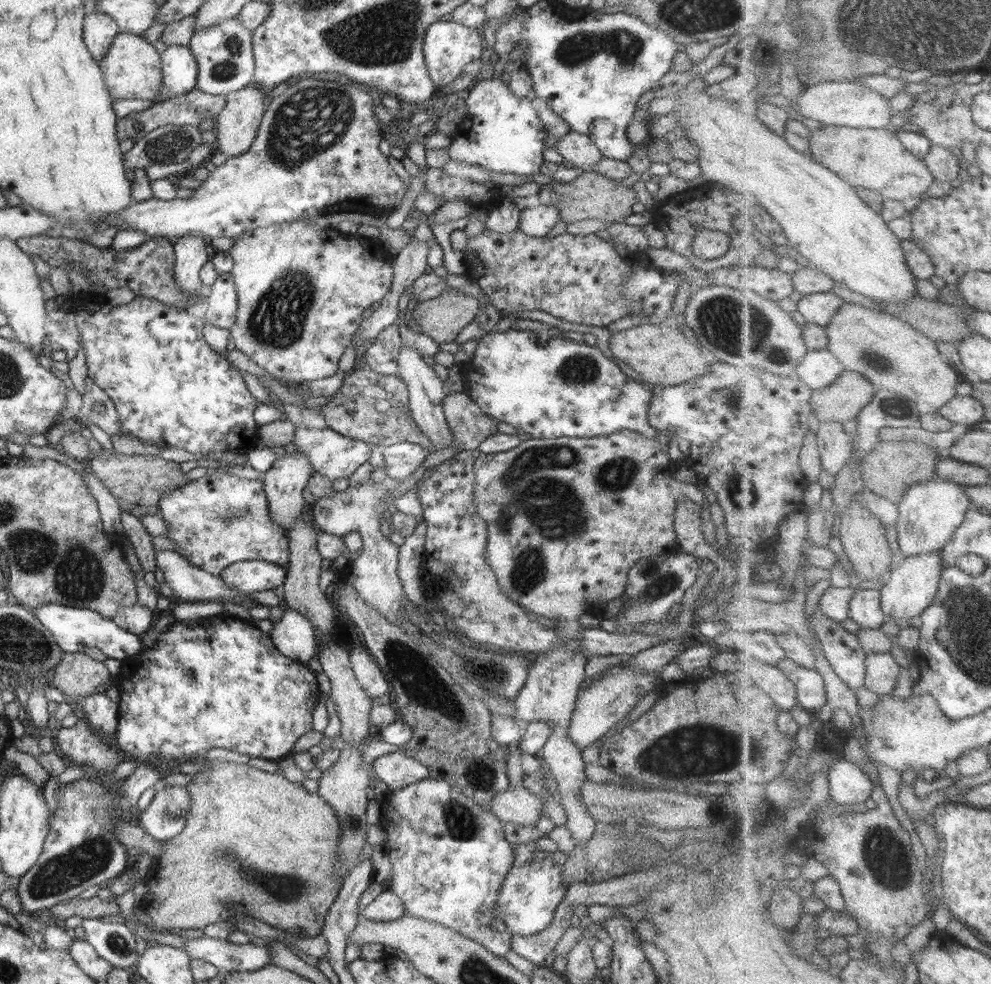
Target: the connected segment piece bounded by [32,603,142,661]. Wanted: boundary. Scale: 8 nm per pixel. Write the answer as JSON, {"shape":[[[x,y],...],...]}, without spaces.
{"shape":[[[48,603],[32,610],[36,618],[52,633],[56,644],[65,653],[83,652],[87,646],[101,650],[108,658],[124,660],[142,650],[140,635],[120,628],[112,619],[104,618],[90,609],[79,609]]]}

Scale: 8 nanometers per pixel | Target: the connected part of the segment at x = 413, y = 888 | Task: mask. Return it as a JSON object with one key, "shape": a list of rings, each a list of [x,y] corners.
{"shape":[[[424,779],[406,788],[390,791],[380,798],[380,823],[387,837],[385,850],[392,865],[390,891],[402,900],[408,915],[442,925],[478,942],[495,956],[504,957],[510,949],[510,932],[500,934],[490,929],[494,906],[506,874],[512,870],[514,849],[504,837],[504,823],[482,805],[474,802],[449,782]]]}

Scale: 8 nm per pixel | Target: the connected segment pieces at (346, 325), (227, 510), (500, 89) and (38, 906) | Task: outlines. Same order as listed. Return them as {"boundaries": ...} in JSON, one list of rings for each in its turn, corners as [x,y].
{"boundaries":[[[[304,220],[254,228],[234,242],[228,254],[234,261],[229,273],[237,290],[237,317],[229,328],[235,348],[283,382],[304,384],[336,373],[340,357],[363,321],[362,312],[390,290],[394,256],[380,240],[349,236],[327,226],[326,230],[308,228]]],[[[214,470],[203,478],[186,483],[176,490],[167,492],[159,500],[159,517],[168,525],[168,539],[176,543],[177,552],[190,564],[219,575],[221,570],[242,561],[266,561],[285,567],[289,564],[289,541],[287,534],[271,521],[269,501],[263,489],[262,478],[255,481],[238,478],[224,470]]],[[[502,73],[496,76],[492,76],[489,79],[484,79],[481,81],[475,81],[469,90],[463,95],[463,102],[468,106],[468,113],[466,120],[464,122],[459,123],[456,126],[456,131],[452,135],[451,143],[448,147],[449,155],[451,159],[461,160],[461,162],[467,162],[468,164],[475,164],[475,166],[481,166],[489,172],[500,172],[502,174],[513,174],[513,175],[535,175],[540,173],[541,164],[545,161],[543,157],[543,150],[547,147],[544,143],[546,140],[546,128],[542,123],[540,123],[540,119],[538,119],[537,111],[532,107],[532,105],[527,103],[527,100],[516,96],[507,85],[507,78],[503,77]]],[[[150,763],[137,764],[134,773],[126,777],[123,784],[115,792],[107,792],[105,786],[98,781],[83,778],[66,784],[60,798],[57,798],[57,815],[51,815],[50,830],[43,844],[42,854],[32,869],[20,878],[17,893],[22,904],[22,910],[26,914],[35,915],[38,910],[50,909],[58,903],[68,902],[90,887],[108,884],[111,880],[120,876],[128,866],[128,855],[124,846],[113,830],[118,821],[124,821],[130,814],[130,809],[136,806],[137,800],[148,788],[152,788],[168,770],[162,770]]]]}

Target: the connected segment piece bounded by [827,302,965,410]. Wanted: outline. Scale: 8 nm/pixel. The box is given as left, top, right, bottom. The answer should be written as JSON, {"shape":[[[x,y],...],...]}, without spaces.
{"shape":[[[845,302],[827,326],[827,331],[830,339],[829,349],[846,365],[847,370],[864,374],[879,388],[904,394],[916,402],[924,398],[928,404],[936,406],[939,410],[958,397],[956,386],[965,380],[964,371],[944,360],[942,352],[938,350],[937,341],[888,310],[873,309],[860,302]]]}

